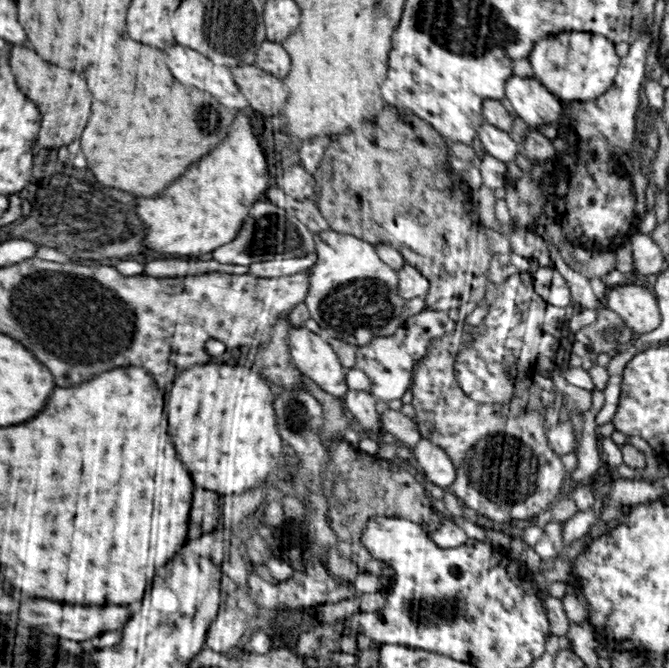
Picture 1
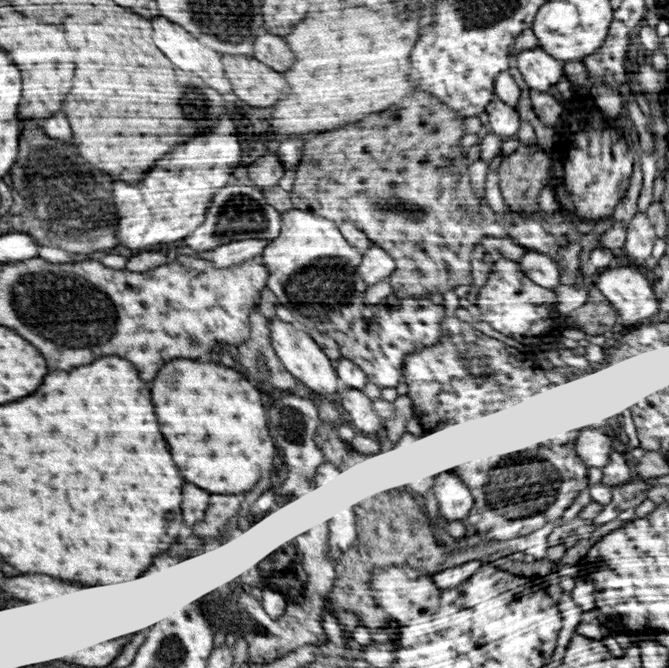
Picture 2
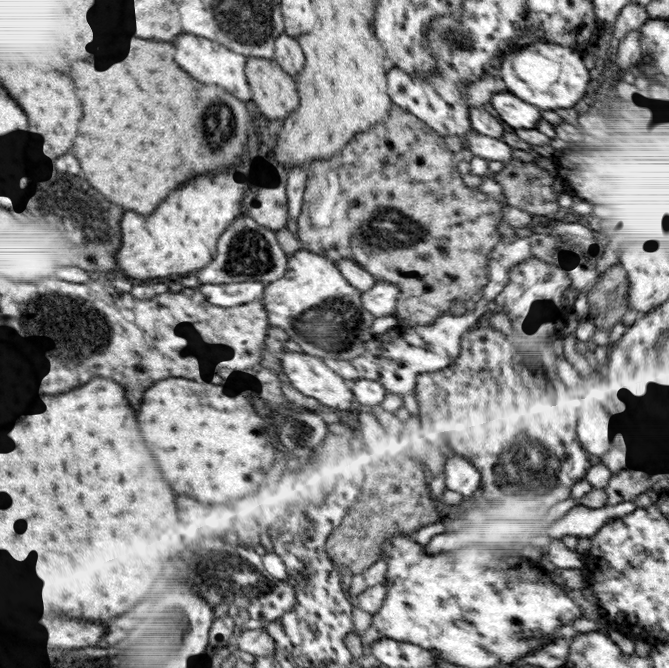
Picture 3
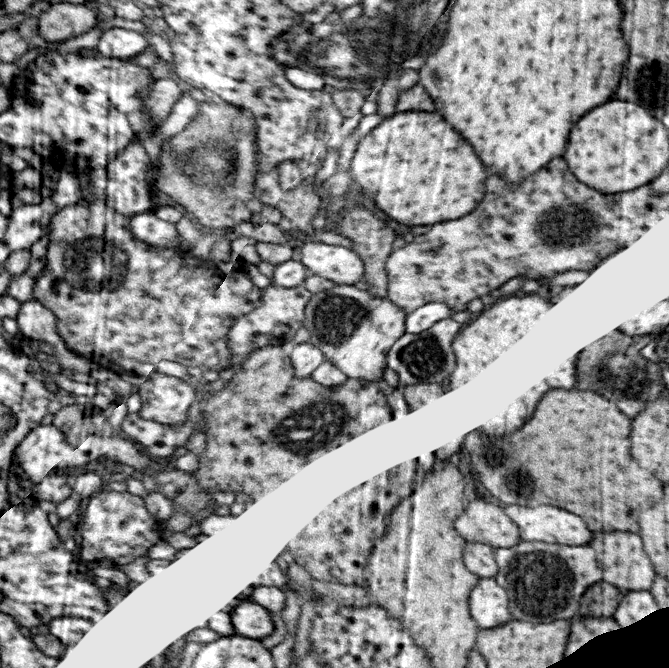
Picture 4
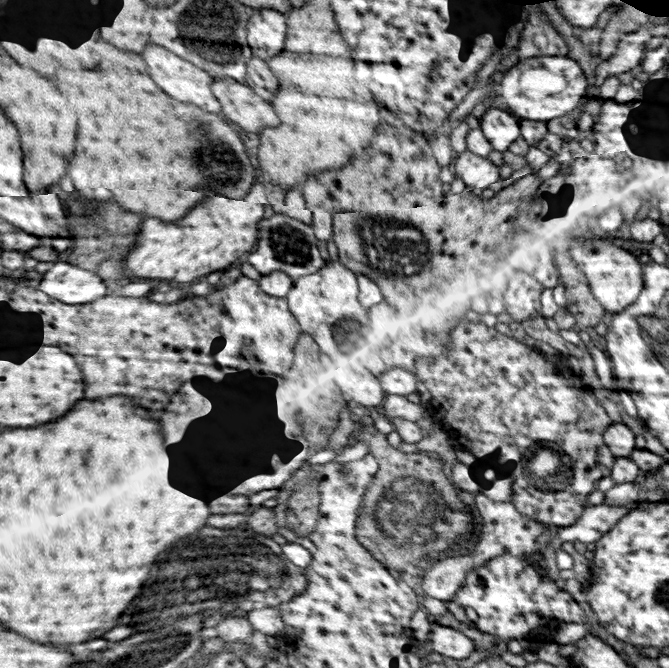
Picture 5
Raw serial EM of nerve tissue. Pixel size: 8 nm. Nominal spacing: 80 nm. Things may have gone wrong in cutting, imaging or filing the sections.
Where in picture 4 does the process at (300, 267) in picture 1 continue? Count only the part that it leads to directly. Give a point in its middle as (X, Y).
(423, 317)

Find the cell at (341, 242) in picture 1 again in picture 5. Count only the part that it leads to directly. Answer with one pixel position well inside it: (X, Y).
(331, 310)

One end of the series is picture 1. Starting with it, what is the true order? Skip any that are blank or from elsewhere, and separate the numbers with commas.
1, 2, 3, 4, 5

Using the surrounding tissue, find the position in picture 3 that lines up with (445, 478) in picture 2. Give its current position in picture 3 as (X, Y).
(453, 451)

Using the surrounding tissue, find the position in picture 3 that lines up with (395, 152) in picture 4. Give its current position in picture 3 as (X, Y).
(220, 465)

